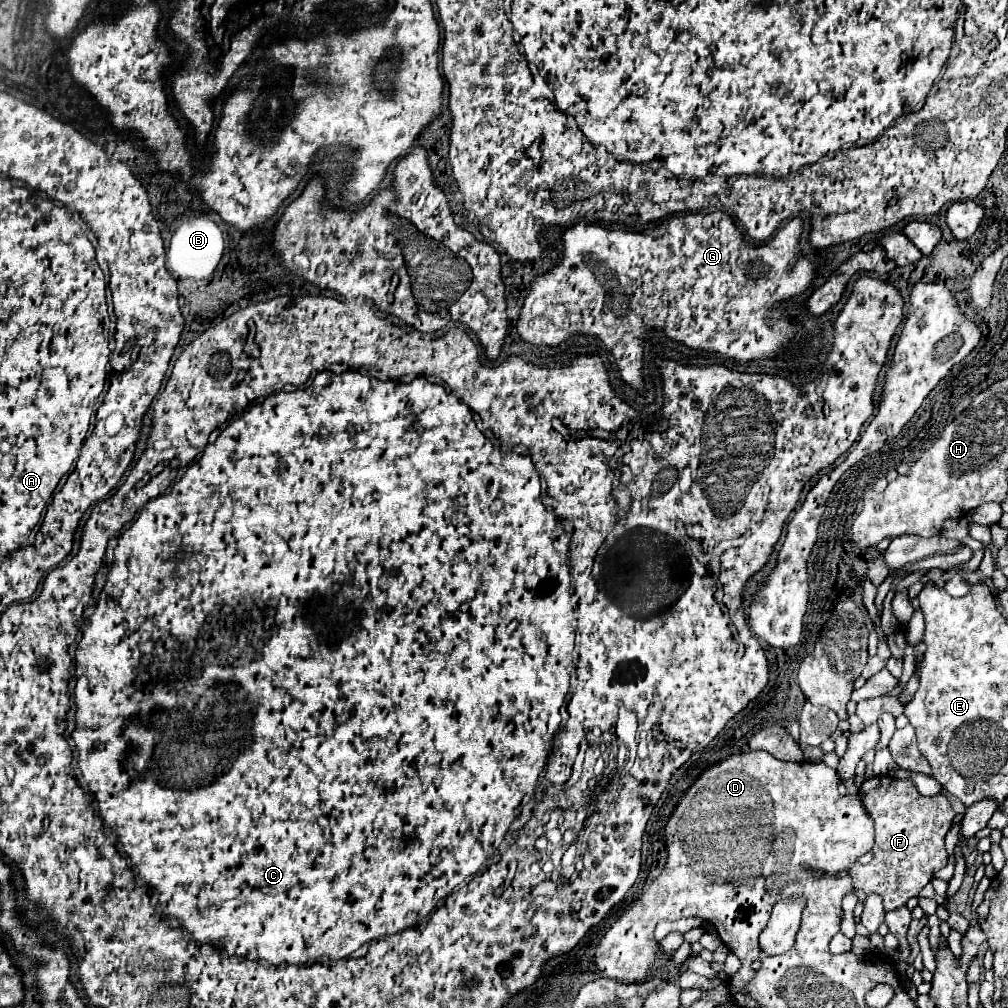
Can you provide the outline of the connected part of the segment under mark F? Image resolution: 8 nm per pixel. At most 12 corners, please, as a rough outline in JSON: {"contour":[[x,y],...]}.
{"contour":[[889,775],[863,781],[871,863],[849,873],[885,911],[949,863],[955,811]]}

